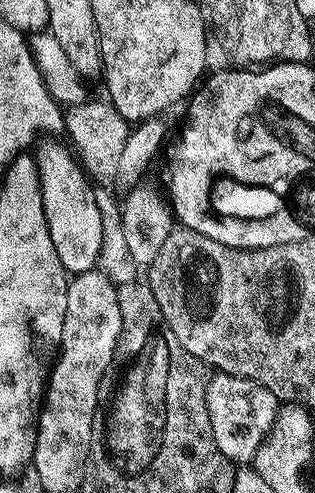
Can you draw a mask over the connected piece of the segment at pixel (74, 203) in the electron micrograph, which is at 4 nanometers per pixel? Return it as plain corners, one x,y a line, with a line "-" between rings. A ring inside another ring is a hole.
56,138
42,139
36,150
34,149
34,159
40,173
40,192
42,208
46,212
46,228
50,228
50,240
54,240
58,260
62,260
65,271
72,276
93,269
99,260
102,241
102,216
99,215
98,204
95,203
93,183
77,161
77,155
70,149
67,141
59,142

